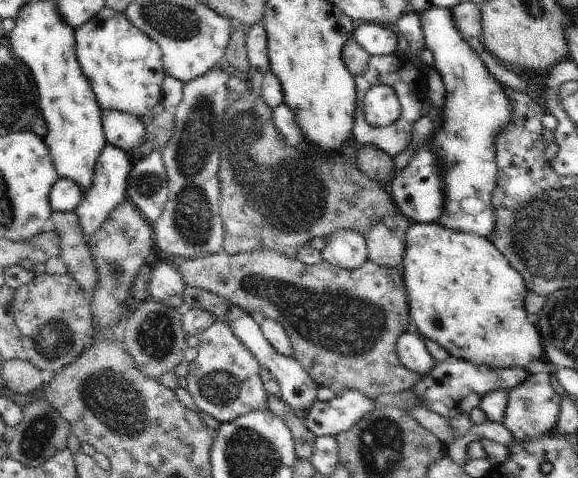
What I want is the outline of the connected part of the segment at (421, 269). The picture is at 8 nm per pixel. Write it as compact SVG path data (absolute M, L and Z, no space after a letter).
M411 223L410 229L406 232L405 256L401 268L404 270L404 283L407 289L409 301L410 320L417 325L421 334L435 342L438 342L454 360L472 362L476 367L485 365L489 369L517 368L529 371L535 362L543 361L544 348L542 338L537 327L527 320L528 312L525 312L525 299L528 293L524 278L507 262L507 259L495 245L487 238L476 234L452 231L442 227L439 223Z

